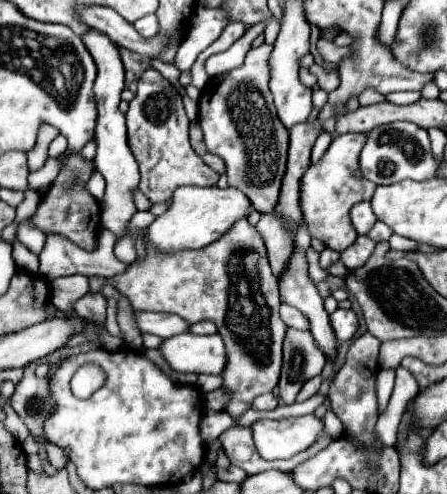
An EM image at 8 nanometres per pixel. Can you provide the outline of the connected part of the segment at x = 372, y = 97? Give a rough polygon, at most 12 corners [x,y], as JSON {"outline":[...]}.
{"outline":[[364,91],[358,101],[360,105],[374,105],[386,101],[384,95],[372,91]]}

